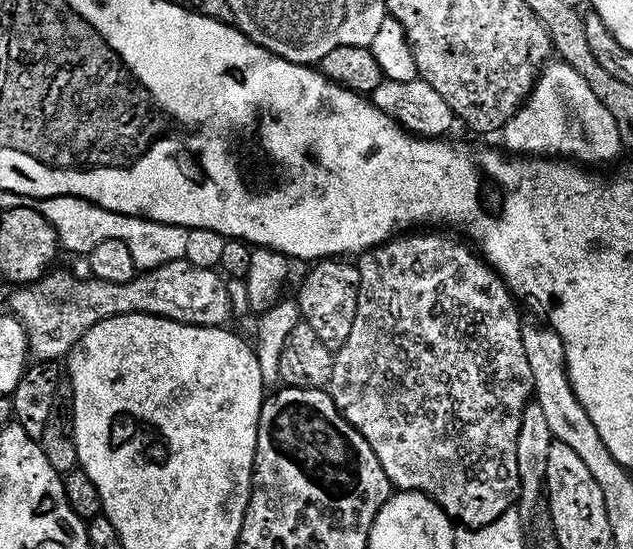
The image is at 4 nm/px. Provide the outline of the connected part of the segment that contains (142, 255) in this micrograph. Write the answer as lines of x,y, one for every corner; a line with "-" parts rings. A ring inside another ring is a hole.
72,195
40,199
37,210
45,217
45,221
49,221
49,225
53,225
60,248
64,252
72,251
80,257
91,255
93,249
101,245
101,241
125,241
125,245
129,245
129,253
133,253
133,261
137,261
140,272
145,272
185,259
185,253
189,249
189,230
186,227
154,223
151,219
140,219
137,215
118,215
96,207
94,203
74,199

